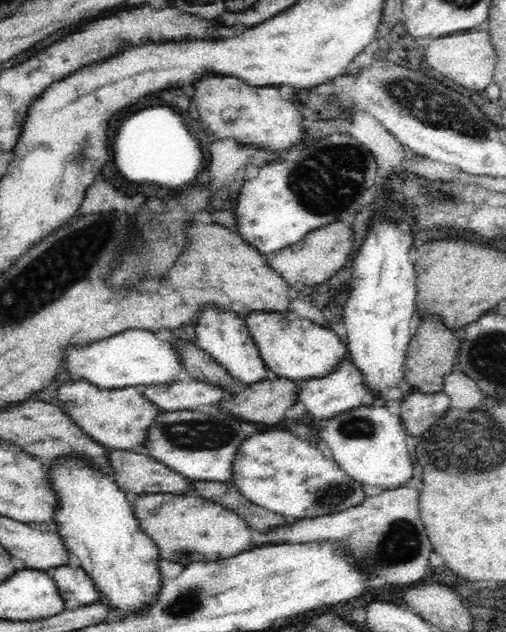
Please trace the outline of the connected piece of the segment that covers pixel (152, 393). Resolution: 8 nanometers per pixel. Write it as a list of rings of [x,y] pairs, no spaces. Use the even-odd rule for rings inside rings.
[[[192,378],[191,382],[175,380],[171,384],[155,384],[143,392],[161,411],[197,410],[220,404],[227,392],[214,384]]]

